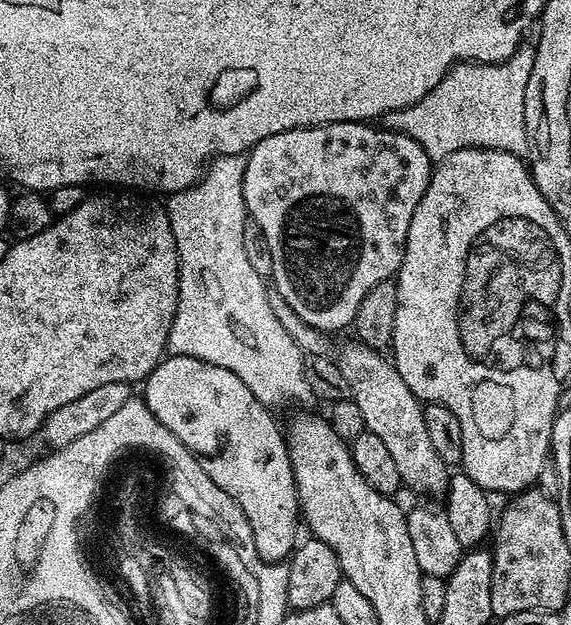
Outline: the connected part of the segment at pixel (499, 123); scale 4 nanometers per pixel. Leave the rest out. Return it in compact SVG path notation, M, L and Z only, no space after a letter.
M530 45L519 46L514 56L502 63L456 63L440 85L416 101L416 105L408 105L402 111L393 111L384 116L385 126L412 137L412 141L419 143L424 153L428 153L431 161L448 157L460 147L494 147L497 151L525 156L528 148L524 129L524 89L528 89L528 73L532 73L533 64L534 48Z

